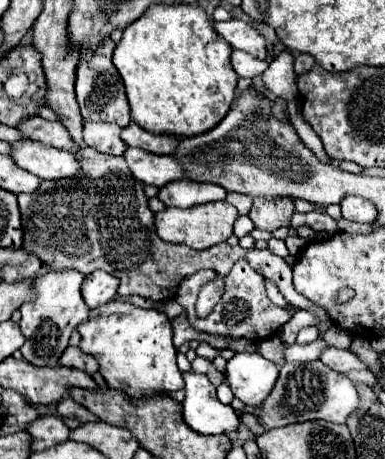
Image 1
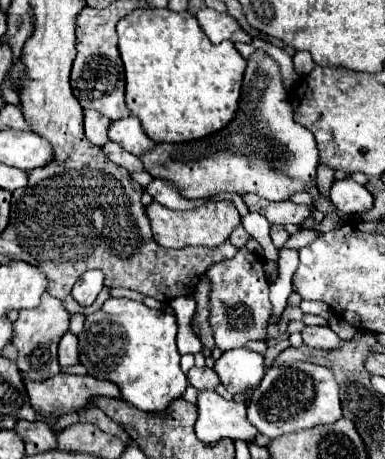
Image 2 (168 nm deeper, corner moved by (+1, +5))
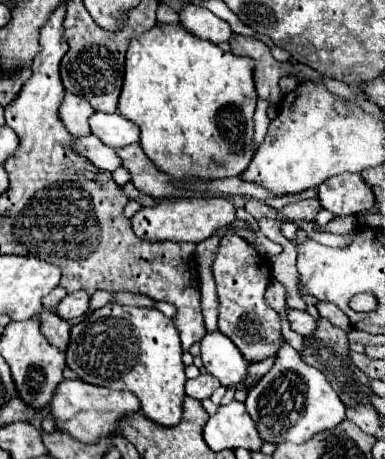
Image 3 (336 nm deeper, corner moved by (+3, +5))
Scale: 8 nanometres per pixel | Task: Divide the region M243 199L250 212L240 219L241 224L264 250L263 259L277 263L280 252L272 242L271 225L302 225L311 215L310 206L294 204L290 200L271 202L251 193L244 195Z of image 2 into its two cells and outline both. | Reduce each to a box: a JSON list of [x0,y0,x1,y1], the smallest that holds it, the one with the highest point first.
[[243,193,311,225],[240,212,279,263]]

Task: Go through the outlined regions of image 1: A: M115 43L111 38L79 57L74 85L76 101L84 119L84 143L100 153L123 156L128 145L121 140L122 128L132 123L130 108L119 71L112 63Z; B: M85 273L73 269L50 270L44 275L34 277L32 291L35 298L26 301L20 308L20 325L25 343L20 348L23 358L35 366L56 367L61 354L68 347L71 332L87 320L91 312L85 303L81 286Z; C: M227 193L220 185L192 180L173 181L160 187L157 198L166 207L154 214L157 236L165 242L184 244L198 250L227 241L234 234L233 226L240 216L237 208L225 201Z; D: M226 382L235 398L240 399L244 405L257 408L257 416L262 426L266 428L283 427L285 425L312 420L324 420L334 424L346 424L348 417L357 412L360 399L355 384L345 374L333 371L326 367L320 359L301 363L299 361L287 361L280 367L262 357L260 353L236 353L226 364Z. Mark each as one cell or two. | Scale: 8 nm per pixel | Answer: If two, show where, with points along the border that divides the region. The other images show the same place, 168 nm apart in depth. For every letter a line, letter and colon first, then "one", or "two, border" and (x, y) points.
A: two, border (84, 120), (112, 122), (121, 128)
B: one
C: two, border (224, 200), (211, 200), (188, 208), (179, 208), (172, 205), (166, 206)
D: two, border (280, 367), (272, 389), (257, 408)

